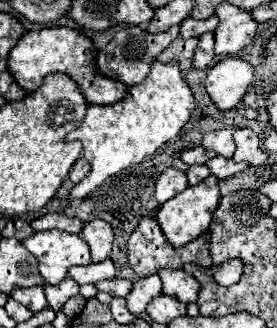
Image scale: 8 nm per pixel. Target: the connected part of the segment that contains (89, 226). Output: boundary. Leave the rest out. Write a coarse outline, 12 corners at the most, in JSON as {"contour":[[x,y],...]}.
{"contour":[[104,220],[86,222],[80,238],[92,262],[110,256],[114,232]]}

